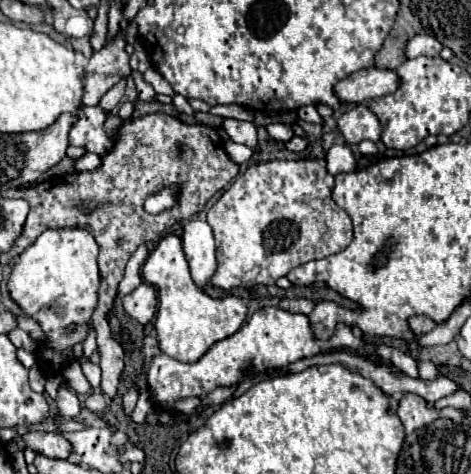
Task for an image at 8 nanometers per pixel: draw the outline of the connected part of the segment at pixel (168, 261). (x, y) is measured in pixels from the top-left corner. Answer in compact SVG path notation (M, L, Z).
M174 234L162 238L154 252L150 252L144 262L142 276L158 290L158 312L154 326L158 330L160 350L180 362L196 362L214 342L232 336L246 322L248 308L242 298L228 296L214 300L192 282L182 240Z

